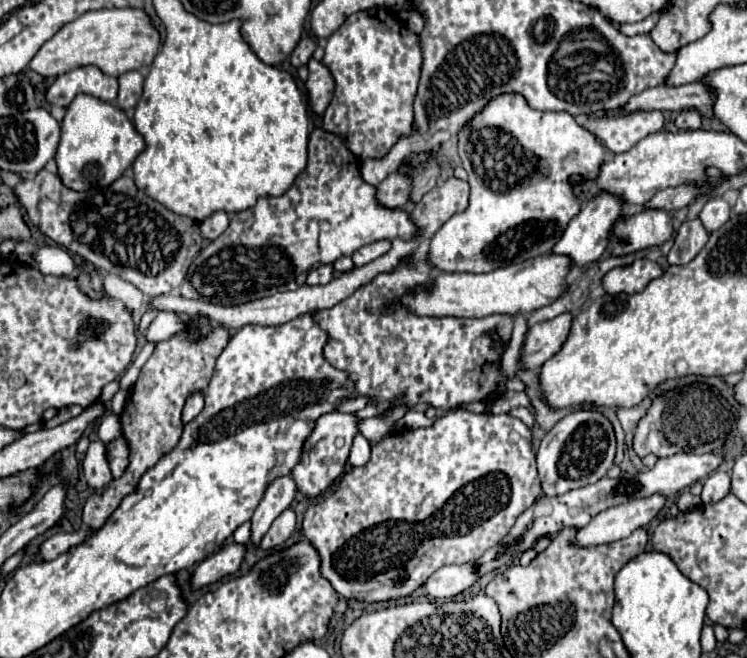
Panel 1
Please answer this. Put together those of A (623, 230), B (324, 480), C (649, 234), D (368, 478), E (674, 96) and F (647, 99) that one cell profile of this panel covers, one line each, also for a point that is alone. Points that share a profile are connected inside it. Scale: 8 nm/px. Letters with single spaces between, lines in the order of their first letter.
A C
B
D
E F

